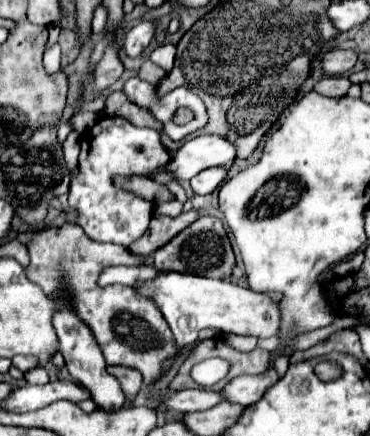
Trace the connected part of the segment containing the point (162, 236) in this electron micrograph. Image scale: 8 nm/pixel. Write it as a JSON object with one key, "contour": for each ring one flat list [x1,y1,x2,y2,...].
{"contour":[[195,210,183,212,183,214,175,216,175,218,153,216,151,224,149,224,149,230,137,242,133,242,129,246,129,252,137,254,137,256,149,256,157,248,165,246,177,232,181,232,183,228,187,228,195,220,197,220,197,212]]}

